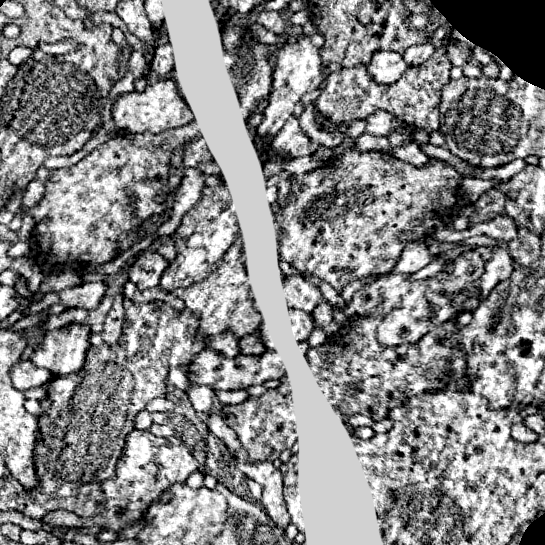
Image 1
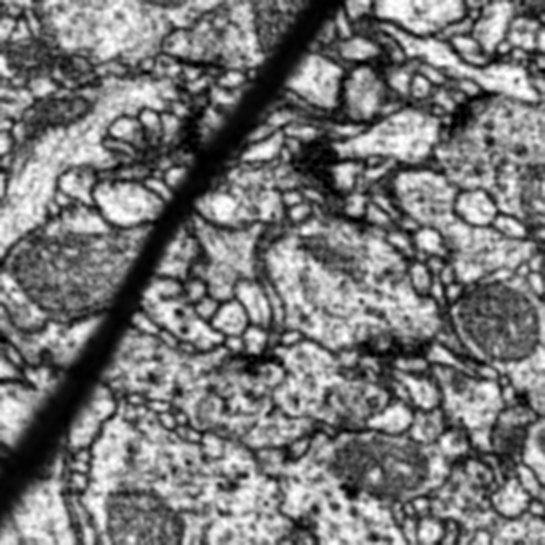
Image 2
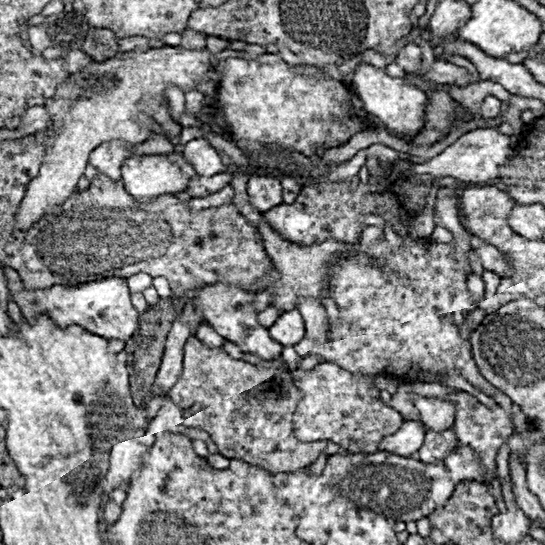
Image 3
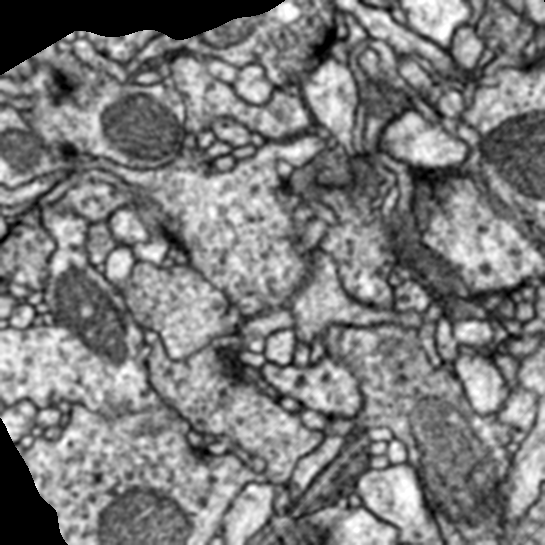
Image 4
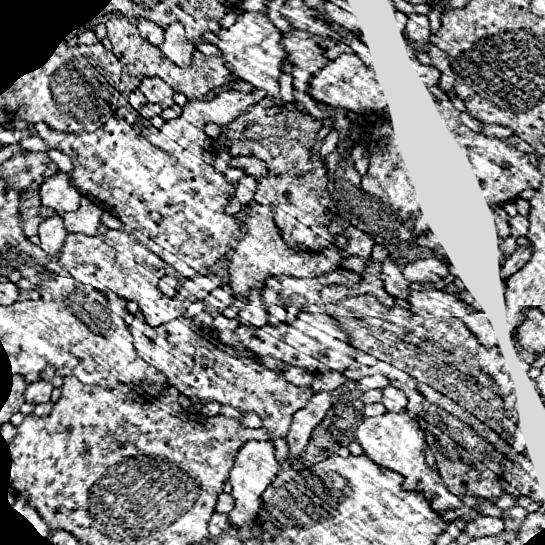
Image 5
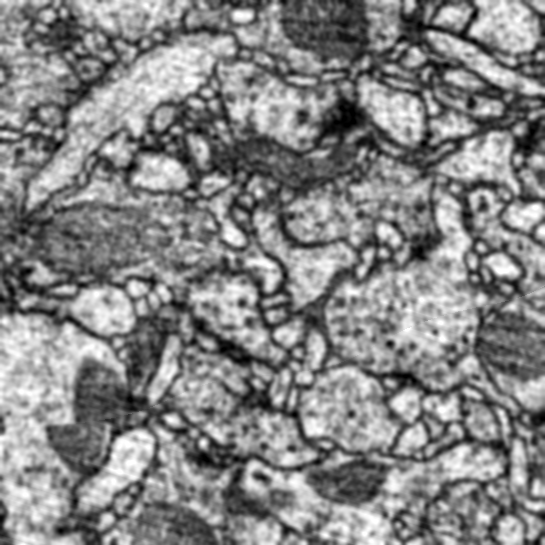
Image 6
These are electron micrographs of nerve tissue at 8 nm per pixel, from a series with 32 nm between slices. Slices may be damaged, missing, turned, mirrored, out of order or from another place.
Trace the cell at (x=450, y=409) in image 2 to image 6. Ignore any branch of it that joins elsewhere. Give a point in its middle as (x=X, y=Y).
(x=478, y=423)

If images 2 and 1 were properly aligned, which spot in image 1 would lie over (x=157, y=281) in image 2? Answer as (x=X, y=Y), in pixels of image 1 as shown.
(x=198, y=363)

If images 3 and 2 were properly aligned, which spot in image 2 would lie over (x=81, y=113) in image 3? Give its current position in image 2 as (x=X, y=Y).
(x=50, y=137)

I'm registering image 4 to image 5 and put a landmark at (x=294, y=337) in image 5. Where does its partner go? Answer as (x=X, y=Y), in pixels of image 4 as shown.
(x=315, y=379)

